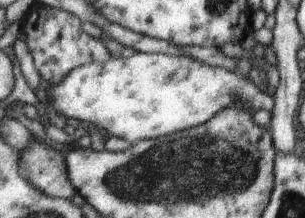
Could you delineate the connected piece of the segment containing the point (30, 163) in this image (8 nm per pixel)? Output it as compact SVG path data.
M34 138L32 144L23 152L20 152L21 174L41 191L60 197L72 199L77 190L71 185L64 154L42 144Z

